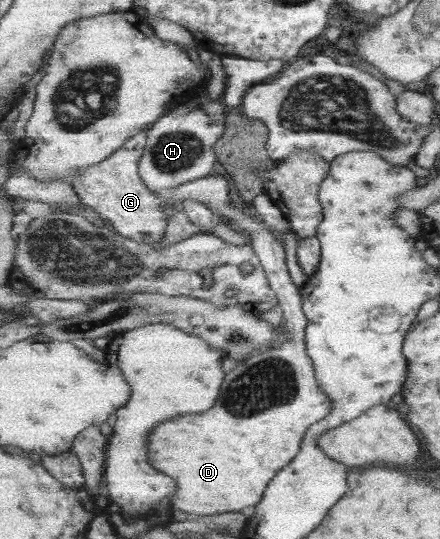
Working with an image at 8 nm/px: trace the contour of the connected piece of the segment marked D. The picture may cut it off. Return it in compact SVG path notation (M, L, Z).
M207 176L203 179L197 179L192 182L184 183L179 187L174 188L173 198L169 198L168 200L164 199L164 196L161 195L161 199L163 203L167 201L173 203L176 206L179 206L180 203L184 202L188 199L196 199L201 203L205 203L205 205L212 208L216 214L222 216L227 224L230 224L232 228L246 234L251 239L251 244L253 249L256 251L256 254L259 256L260 262L264 264L264 272L268 275L268 280L270 281L271 287L273 291L276 291L277 297L280 300L279 308L281 313L283 313L283 319L285 319L285 325L282 326L285 331L284 341L278 345L278 347L270 348L269 350L265 350L262 354L256 354L251 358L247 359L247 361L243 360L239 362L238 366L227 373L227 379L225 379L225 387L221 389L221 399L217 399L217 403L215 403L215 407L213 407L213 411L209 409L209 411L205 411L205 413L201 413L201 415L183 415L183 417L177 417L177 419L171 419L171 421L165 421L165 423L160 423L150 435L150 446L149 446L149 459L151 459L151 463L159 469L159 471L163 471L165 475L169 473L169 477L173 477L175 481L177 481L177 495L173 497L173 507L175 509L179 509L186 514L195 514L201 516L215 515L217 513L227 513L227 512L243 512L246 508L251 506L257 506L261 503L263 499L263 495L265 495L265 490L269 483L272 482L272 479L276 476L277 473L281 471L285 466L289 465L289 463L293 462L297 458L297 454L301 452L301 446L304 442L304 438L307 435L307 430L314 423L322 422L325 417L330 414L332 411L333 400L329 398L325 391L321 391L320 384L317 383L316 377L316 367L314 366L313 360L309 358L308 351L306 348L306 332L307 327L309 325L309 319L304 313L304 303L302 300L302 293L300 287L292 280L292 275L290 274L286 249L284 243L277 236L274 236L270 233L270 231L266 228L266 225L257 219L255 215L251 215L249 212L250 208L239 208L233 205L233 201L229 198L229 183L227 183L227 179L225 177L218 176Z

